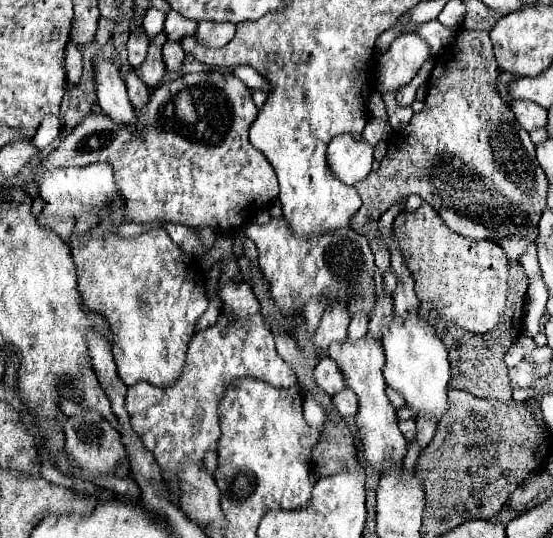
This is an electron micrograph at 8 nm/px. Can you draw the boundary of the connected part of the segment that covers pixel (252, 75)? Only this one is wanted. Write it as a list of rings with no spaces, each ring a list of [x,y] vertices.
[[[239,65],[239,67],[235,67],[235,69],[233,69],[233,75],[235,75],[235,77],[239,77],[239,79],[249,87],[249,89],[263,89],[263,91],[267,91],[267,89],[269,89],[267,81],[265,81],[263,77],[259,77],[259,73],[255,73],[251,67]]]

